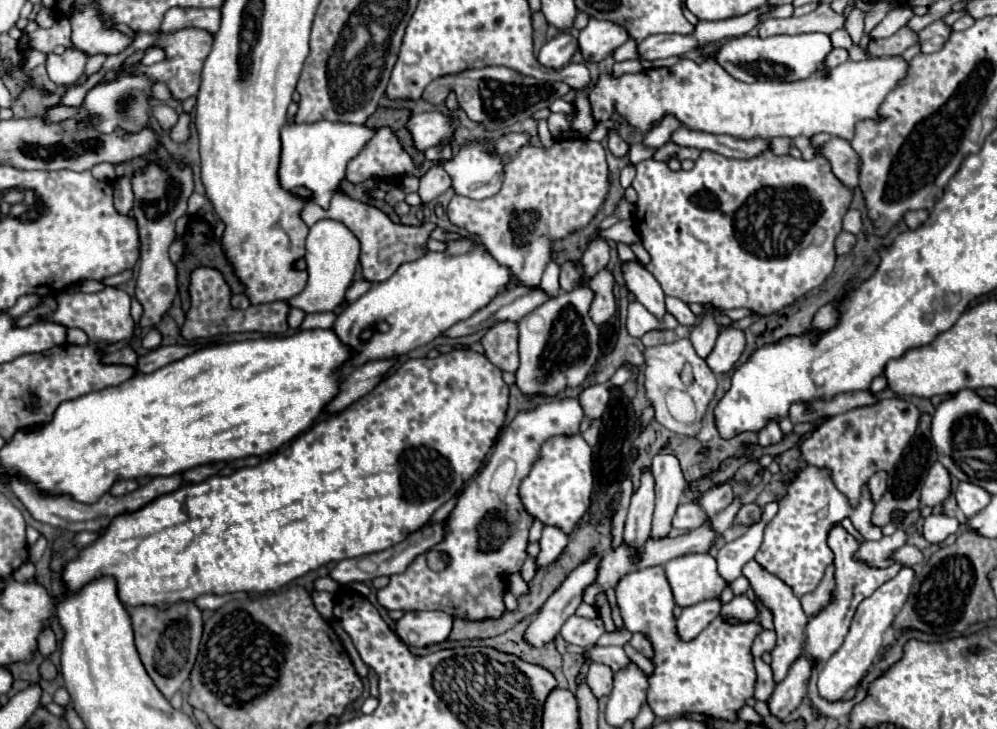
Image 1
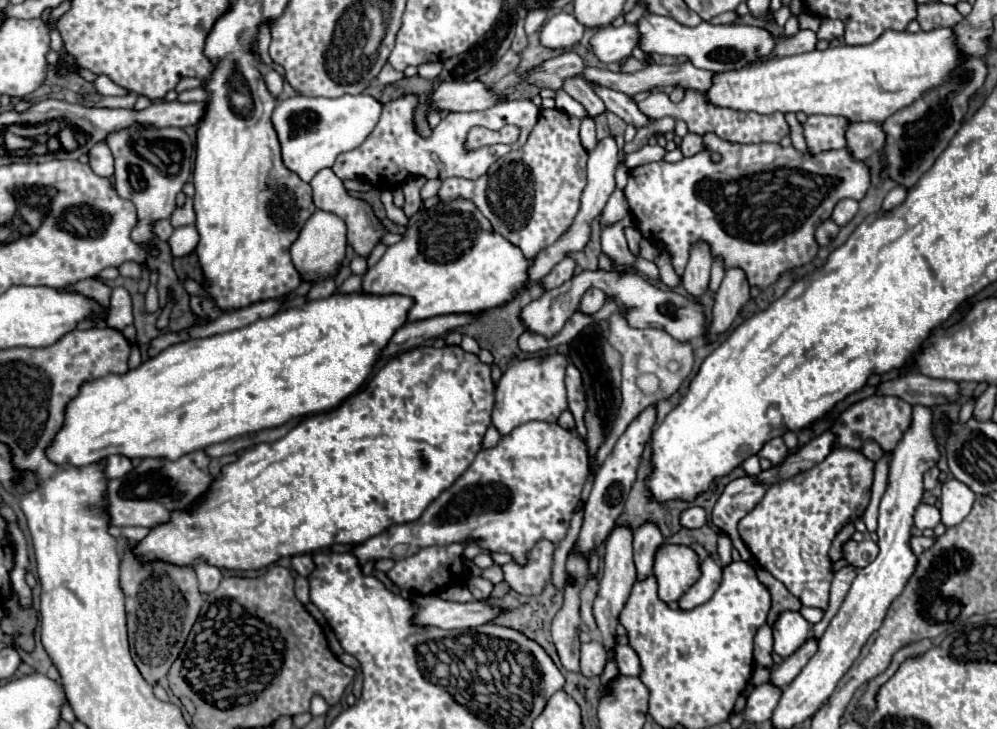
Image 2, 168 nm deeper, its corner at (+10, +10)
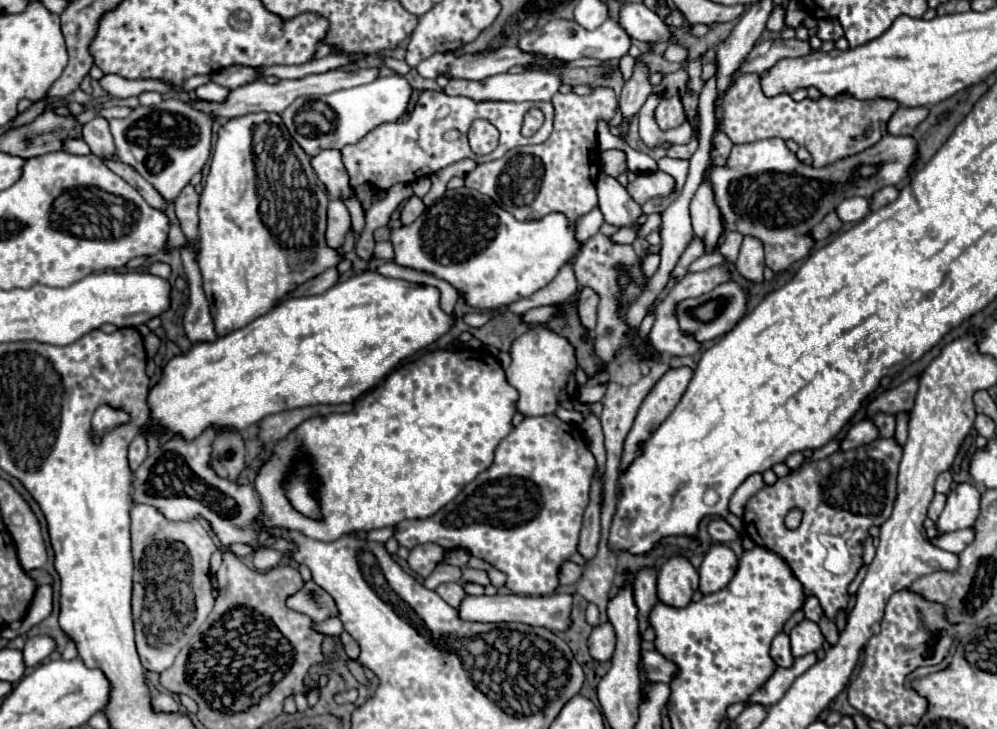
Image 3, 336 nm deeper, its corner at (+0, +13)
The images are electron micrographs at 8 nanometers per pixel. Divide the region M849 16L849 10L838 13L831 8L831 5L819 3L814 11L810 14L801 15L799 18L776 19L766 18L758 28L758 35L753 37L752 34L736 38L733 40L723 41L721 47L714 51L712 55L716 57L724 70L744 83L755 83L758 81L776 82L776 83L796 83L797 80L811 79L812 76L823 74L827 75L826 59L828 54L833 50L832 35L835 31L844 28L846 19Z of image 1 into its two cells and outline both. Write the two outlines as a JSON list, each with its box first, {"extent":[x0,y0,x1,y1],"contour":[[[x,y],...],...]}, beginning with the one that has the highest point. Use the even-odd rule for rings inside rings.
[{"extent":[758,3,849,38],"contour":[[[819,3],[810,14],[801,15],[799,18],[776,19],[766,18],[758,28],[759,38],[770,38],[778,35],[796,35],[810,32],[822,32],[833,35],[835,31],[844,28],[849,10],[838,13],[831,5]]]},{"extent":[712,32,833,83],"contour":[[[822,32],[778,35],[770,36],[770,38],[753,37],[749,34],[723,41],[721,47],[712,55],[732,78],[744,83],[758,81],[796,83],[797,80],[811,79],[815,75],[827,75],[829,67],[825,63],[833,47],[832,36]]]}]

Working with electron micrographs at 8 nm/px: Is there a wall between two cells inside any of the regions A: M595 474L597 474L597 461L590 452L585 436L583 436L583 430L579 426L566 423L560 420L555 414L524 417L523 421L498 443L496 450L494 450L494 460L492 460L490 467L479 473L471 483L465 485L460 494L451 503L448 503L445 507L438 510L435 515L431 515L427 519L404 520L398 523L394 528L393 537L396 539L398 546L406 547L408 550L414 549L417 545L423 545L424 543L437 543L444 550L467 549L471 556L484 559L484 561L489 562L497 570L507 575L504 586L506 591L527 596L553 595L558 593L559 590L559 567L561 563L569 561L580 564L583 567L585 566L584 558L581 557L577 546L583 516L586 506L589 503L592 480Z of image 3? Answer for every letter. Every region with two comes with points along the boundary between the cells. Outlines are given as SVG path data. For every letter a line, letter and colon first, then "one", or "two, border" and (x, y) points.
A: one

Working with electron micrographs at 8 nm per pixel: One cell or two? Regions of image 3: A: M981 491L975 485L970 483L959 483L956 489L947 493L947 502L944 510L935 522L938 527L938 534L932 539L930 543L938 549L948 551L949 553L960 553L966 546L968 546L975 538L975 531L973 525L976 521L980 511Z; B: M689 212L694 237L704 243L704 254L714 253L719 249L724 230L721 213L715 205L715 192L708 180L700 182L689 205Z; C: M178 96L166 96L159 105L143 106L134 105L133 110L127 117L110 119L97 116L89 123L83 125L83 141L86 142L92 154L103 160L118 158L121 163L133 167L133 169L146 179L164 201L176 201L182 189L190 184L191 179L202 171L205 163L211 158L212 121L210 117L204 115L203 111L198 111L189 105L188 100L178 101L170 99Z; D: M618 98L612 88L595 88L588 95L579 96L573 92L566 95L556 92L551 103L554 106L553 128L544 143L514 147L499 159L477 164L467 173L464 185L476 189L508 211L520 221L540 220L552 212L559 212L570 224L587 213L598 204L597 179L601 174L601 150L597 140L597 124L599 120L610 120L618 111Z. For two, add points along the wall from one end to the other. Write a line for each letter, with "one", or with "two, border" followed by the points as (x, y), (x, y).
A: two, border (972, 528), (967, 527), (938, 533)
B: one
C: two, border (108, 120), (109, 132), (114, 143), (114, 154), (116, 156)
D: one

